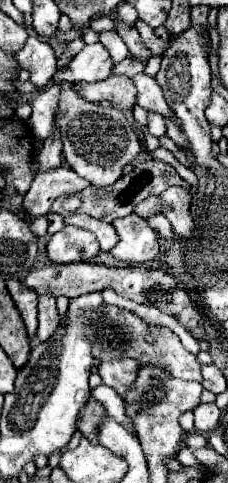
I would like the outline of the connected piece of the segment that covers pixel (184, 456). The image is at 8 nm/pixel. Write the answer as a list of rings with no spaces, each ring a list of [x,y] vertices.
[[[182,448],[181,452],[178,452],[174,456],[175,459],[177,459],[180,463],[182,463],[184,466],[199,466],[200,463],[194,456],[191,448]]]

